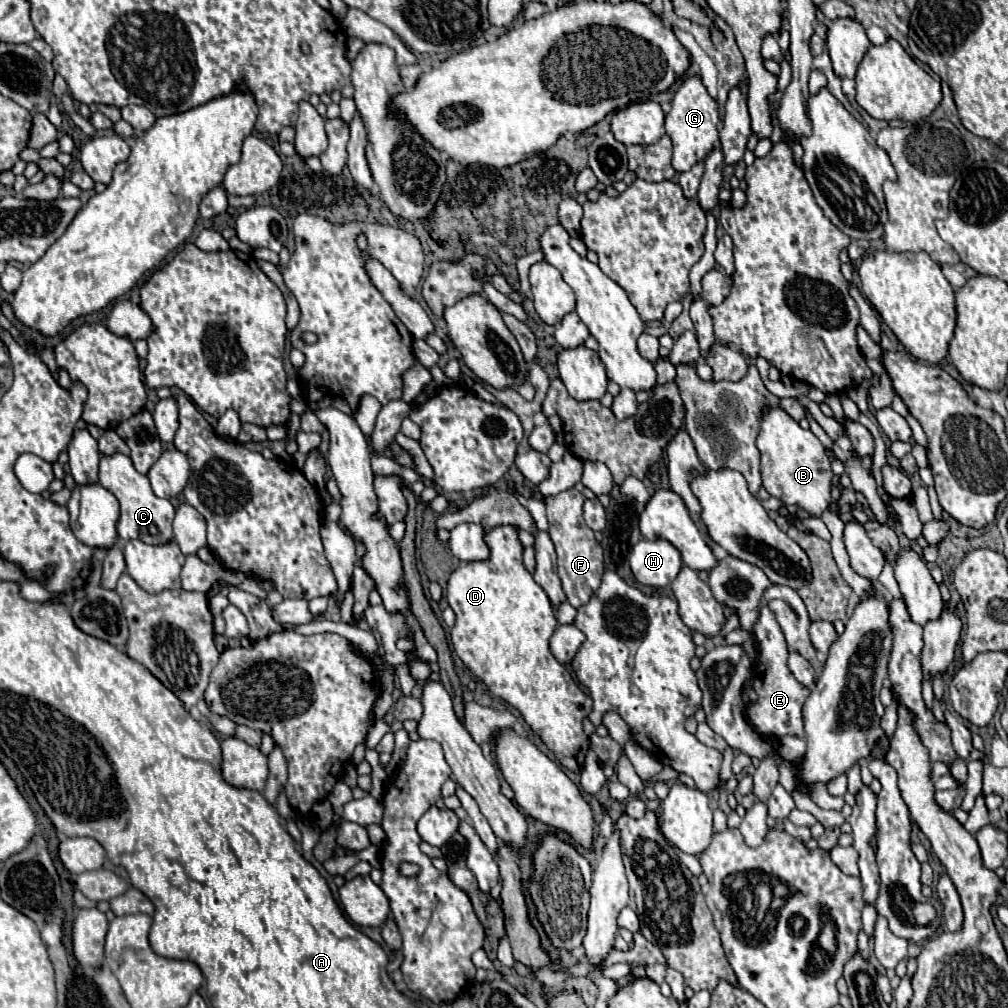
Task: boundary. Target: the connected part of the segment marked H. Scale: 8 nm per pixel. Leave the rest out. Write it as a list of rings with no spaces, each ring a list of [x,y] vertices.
[[[643,538],[633,546],[629,564],[631,564],[633,576],[641,584],[663,588],[677,578],[683,566],[683,560],[677,548],[673,548],[673,544],[669,544],[667,540]]]

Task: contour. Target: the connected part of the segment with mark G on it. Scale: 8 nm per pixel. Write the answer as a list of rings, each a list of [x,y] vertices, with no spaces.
[[[697,76],[685,80],[671,100],[671,112],[665,116],[665,130],[667,130],[669,138],[673,140],[671,166],[677,172],[687,172],[693,164],[703,162],[705,156],[715,148],[715,144],[719,140],[717,122],[719,122],[717,102],[709,96],[703,82]]]

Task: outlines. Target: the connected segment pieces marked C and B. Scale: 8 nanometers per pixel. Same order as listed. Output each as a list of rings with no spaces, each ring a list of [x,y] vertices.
[[[101,454],[99,484],[103,488],[107,488],[119,500],[121,516],[119,516],[117,532],[119,532],[121,540],[139,538],[145,544],[163,544],[165,540],[173,538],[171,522],[173,522],[173,516],[175,516],[175,506],[169,500],[157,498],[153,494],[149,478],[143,476],[143,474],[139,474],[133,468],[133,462],[131,462],[129,456],[125,456],[125,454],[111,454],[111,456]]]
[[[779,406],[769,408],[761,418],[757,448],[761,450],[763,488],[771,496],[783,500],[787,506],[795,504],[813,516],[821,516],[829,508],[833,472],[825,448],[811,430],[803,430]]]

